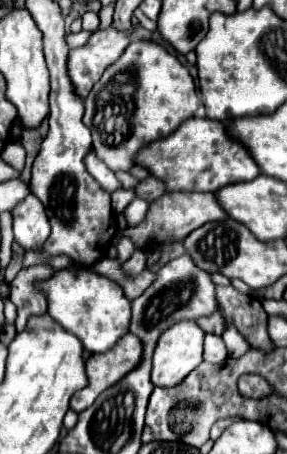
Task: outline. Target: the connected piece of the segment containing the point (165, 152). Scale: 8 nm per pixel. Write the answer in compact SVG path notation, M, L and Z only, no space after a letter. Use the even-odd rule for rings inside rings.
M191 117L181 127L161 141L143 147L137 155L137 163L147 167L155 177L167 183L167 191L219 191L229 183L251 181L261 175L249 149L239 141L233 141L227 133L227 125L211 119Z

